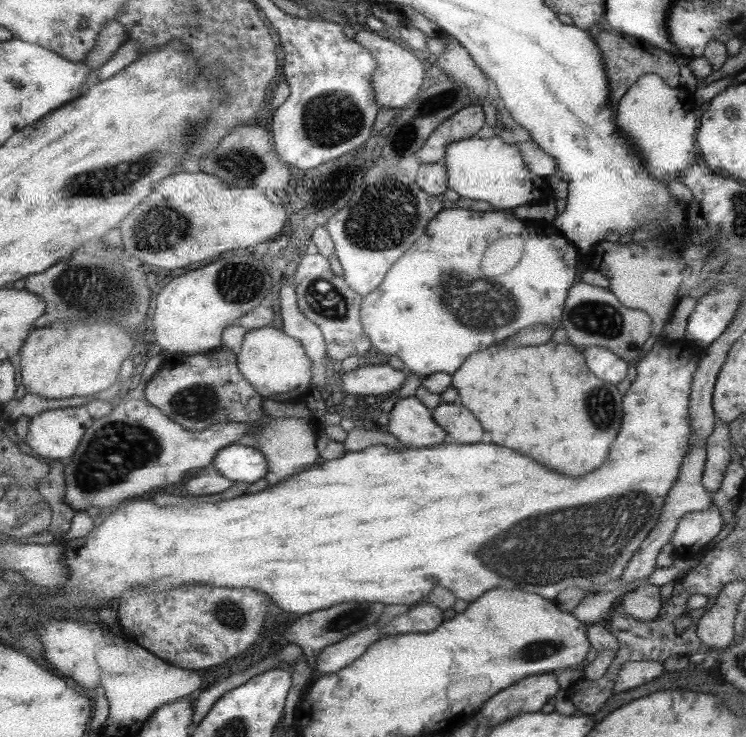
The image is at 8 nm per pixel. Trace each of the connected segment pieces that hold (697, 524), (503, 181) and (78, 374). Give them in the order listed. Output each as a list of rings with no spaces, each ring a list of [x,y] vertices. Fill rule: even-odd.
[[[712,504],[709,508],[699,512],[688,512],[681,516],[670,538],[675,556],[681,556],[683,552],[697,542],[697,552],[703,552],[705,545],[719,531],[721,515],[719,508]]]
[[[498,136],[486,139],[469,137],[450,142],[445,147],[444,158],[441,162],[446,170],[445,186],[448,194],[453,194],[453,198],[469,198],[469,200],[477,202],[485,201],[494,208],[515,208],[523,204],[542,202],[551,196],[545,177],[537,176],[527,168],[517,145],[503,143]]]
[[[93,317],[85,318],[83,322],[69,322],[67,328],[57,328],[57,326],[33,328],[20,355],[22,383],[27,393],[46,399],[93,396],[101,390],[107,390],[117,382],[119,366],[125,358],[129,357],[131,348],[133,348],[131,340],[117,326],[109,322],[103,324]]]

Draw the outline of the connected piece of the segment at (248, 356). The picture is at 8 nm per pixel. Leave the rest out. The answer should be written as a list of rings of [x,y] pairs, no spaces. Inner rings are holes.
[[[267,326],[247,330],[244,334],[240,351],[236,354],[236,367],[244,380],[249,382],[263,399],[285,402],[301,400],[310,391],[312,362],[300,341],[295,340],[279,329]]]

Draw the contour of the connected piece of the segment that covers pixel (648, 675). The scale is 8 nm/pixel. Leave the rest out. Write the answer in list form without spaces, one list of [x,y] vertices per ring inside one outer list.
[[[647,659],[646,661],[628,662],[619,669],[612,692],[616,693],[627,690],[627,688],[635,688],[635,686],[659,676],[661,671],[662,663],[657,661]]]

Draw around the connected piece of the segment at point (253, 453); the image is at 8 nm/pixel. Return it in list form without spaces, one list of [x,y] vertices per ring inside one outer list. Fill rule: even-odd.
[[[233,443],[217,451],[211,466],[227,480],[257,482],[268,474],[264,453],[256,448]]]

